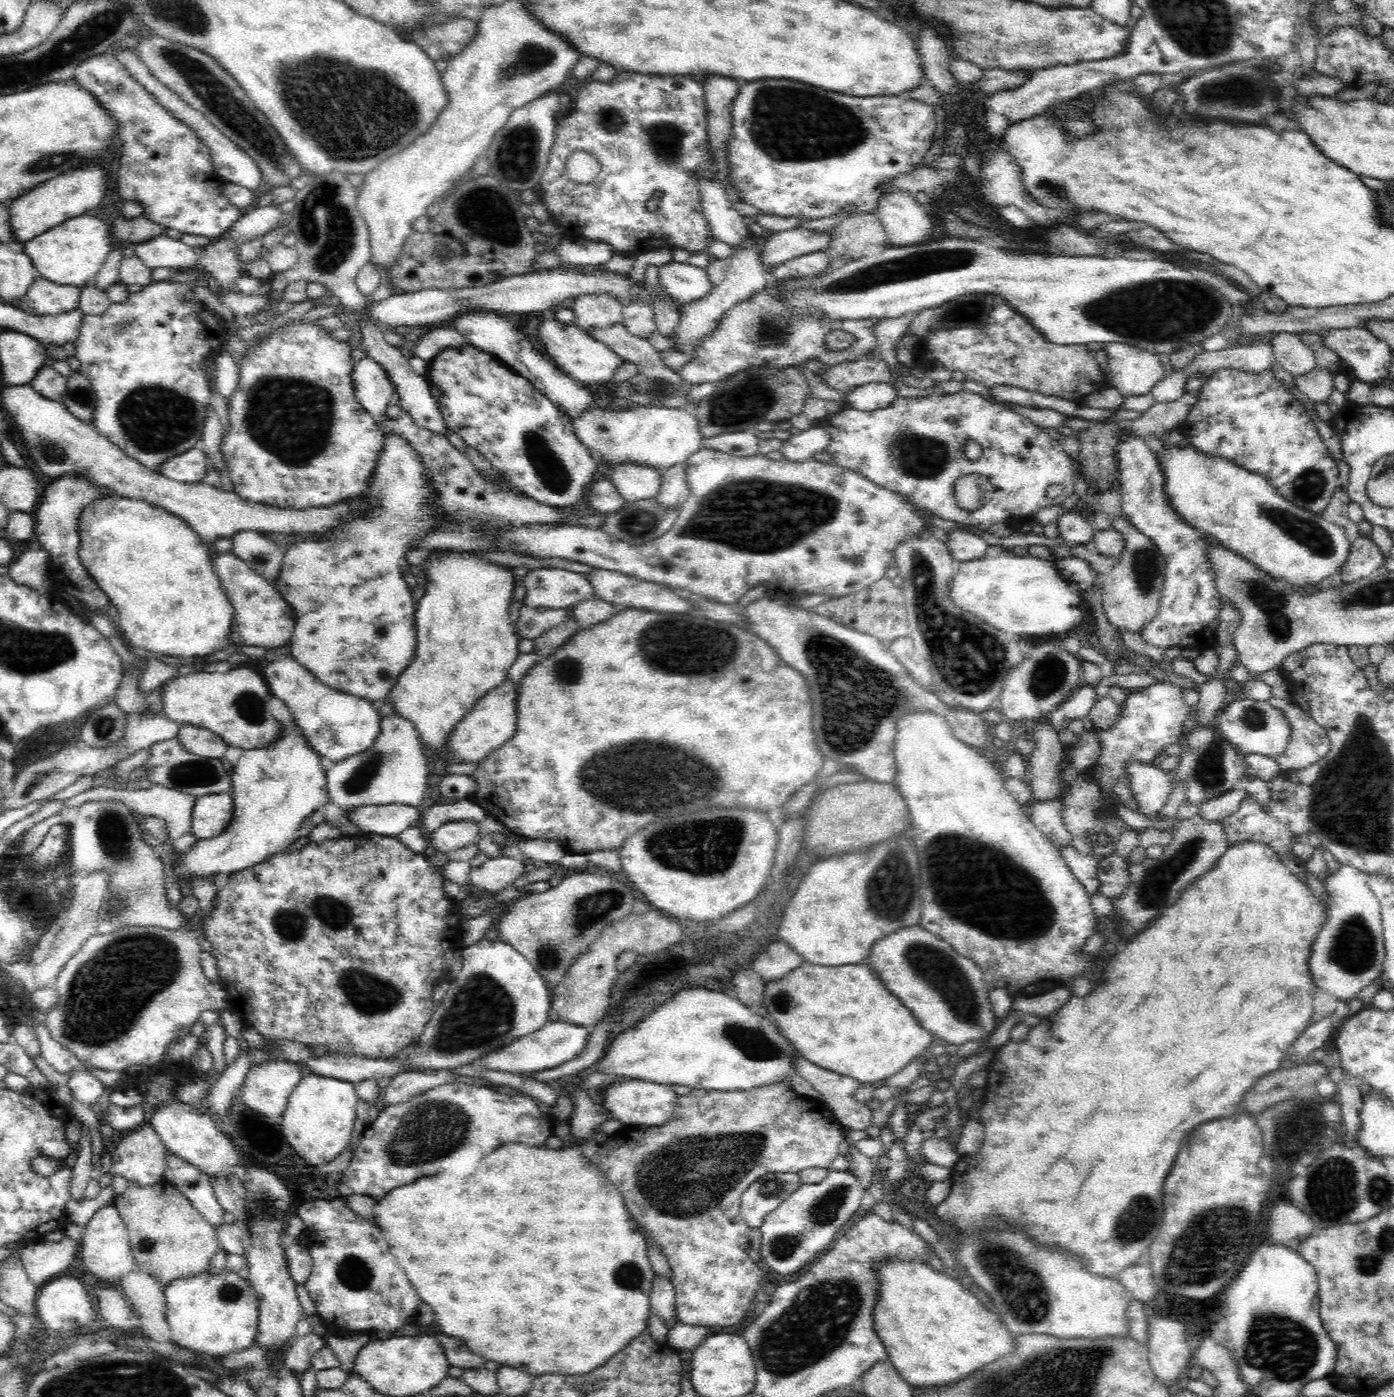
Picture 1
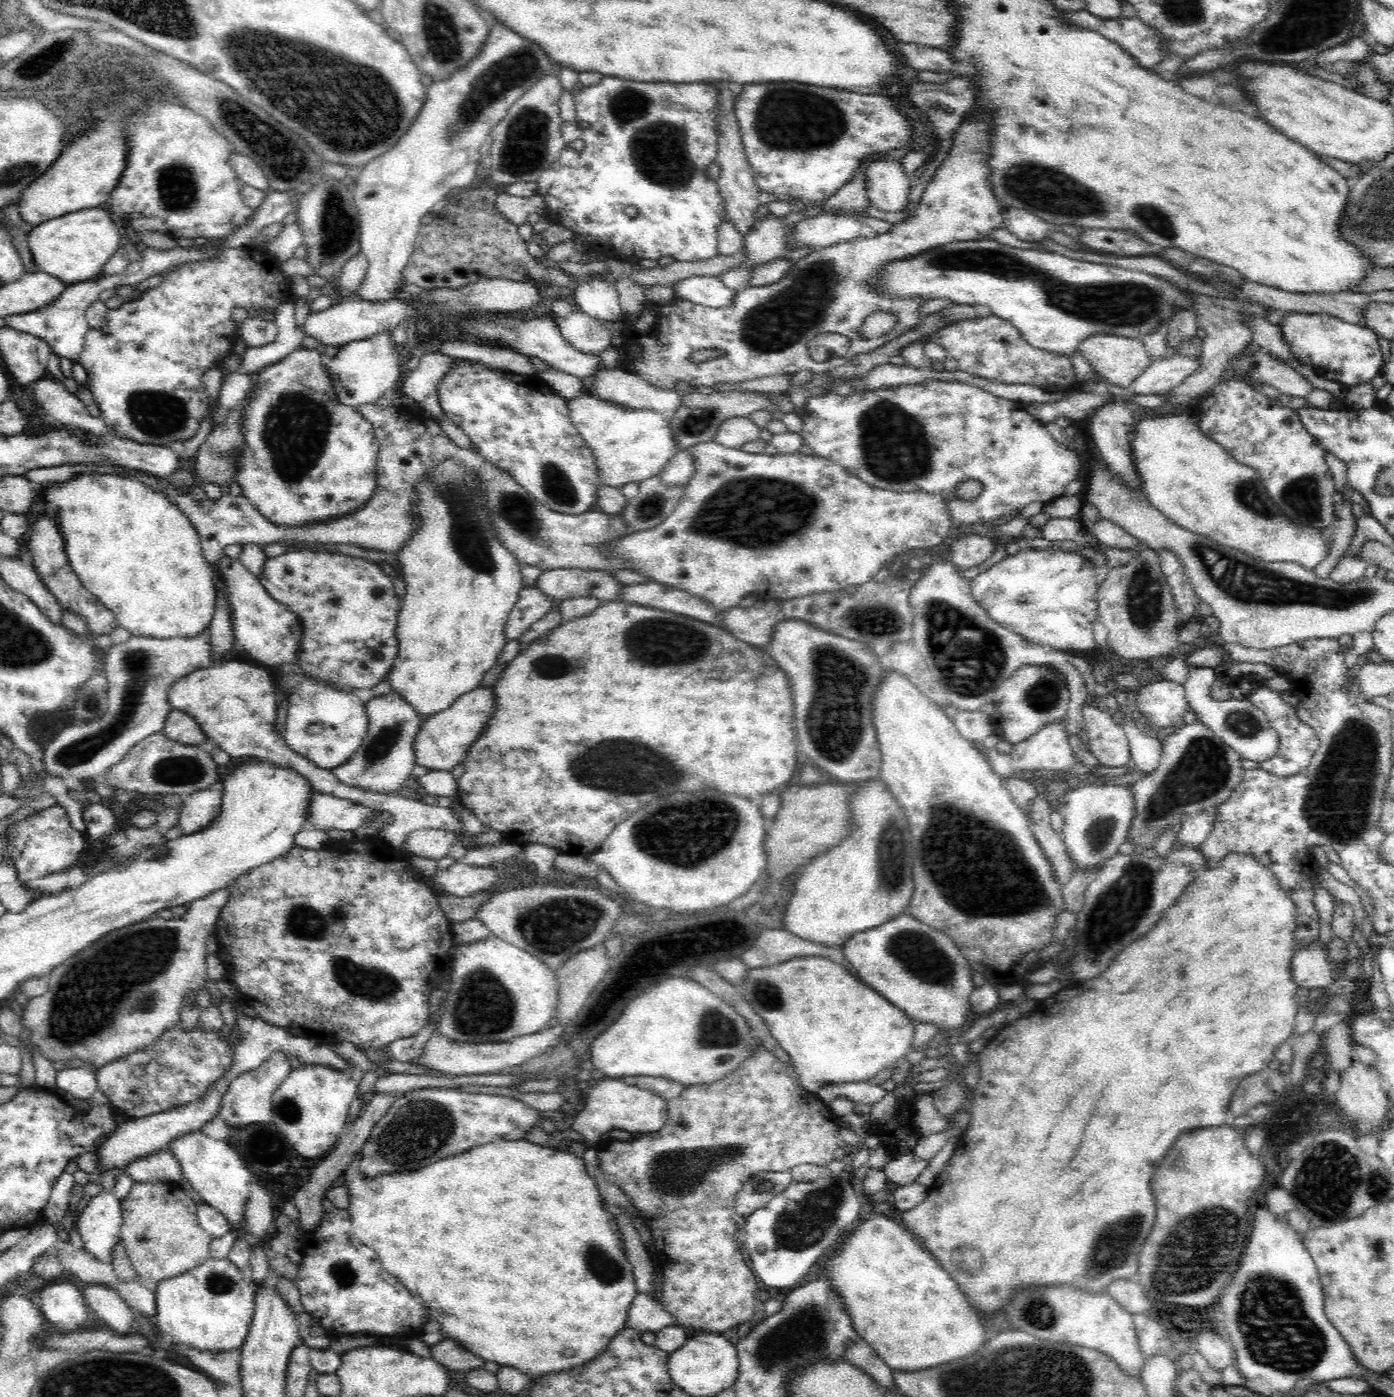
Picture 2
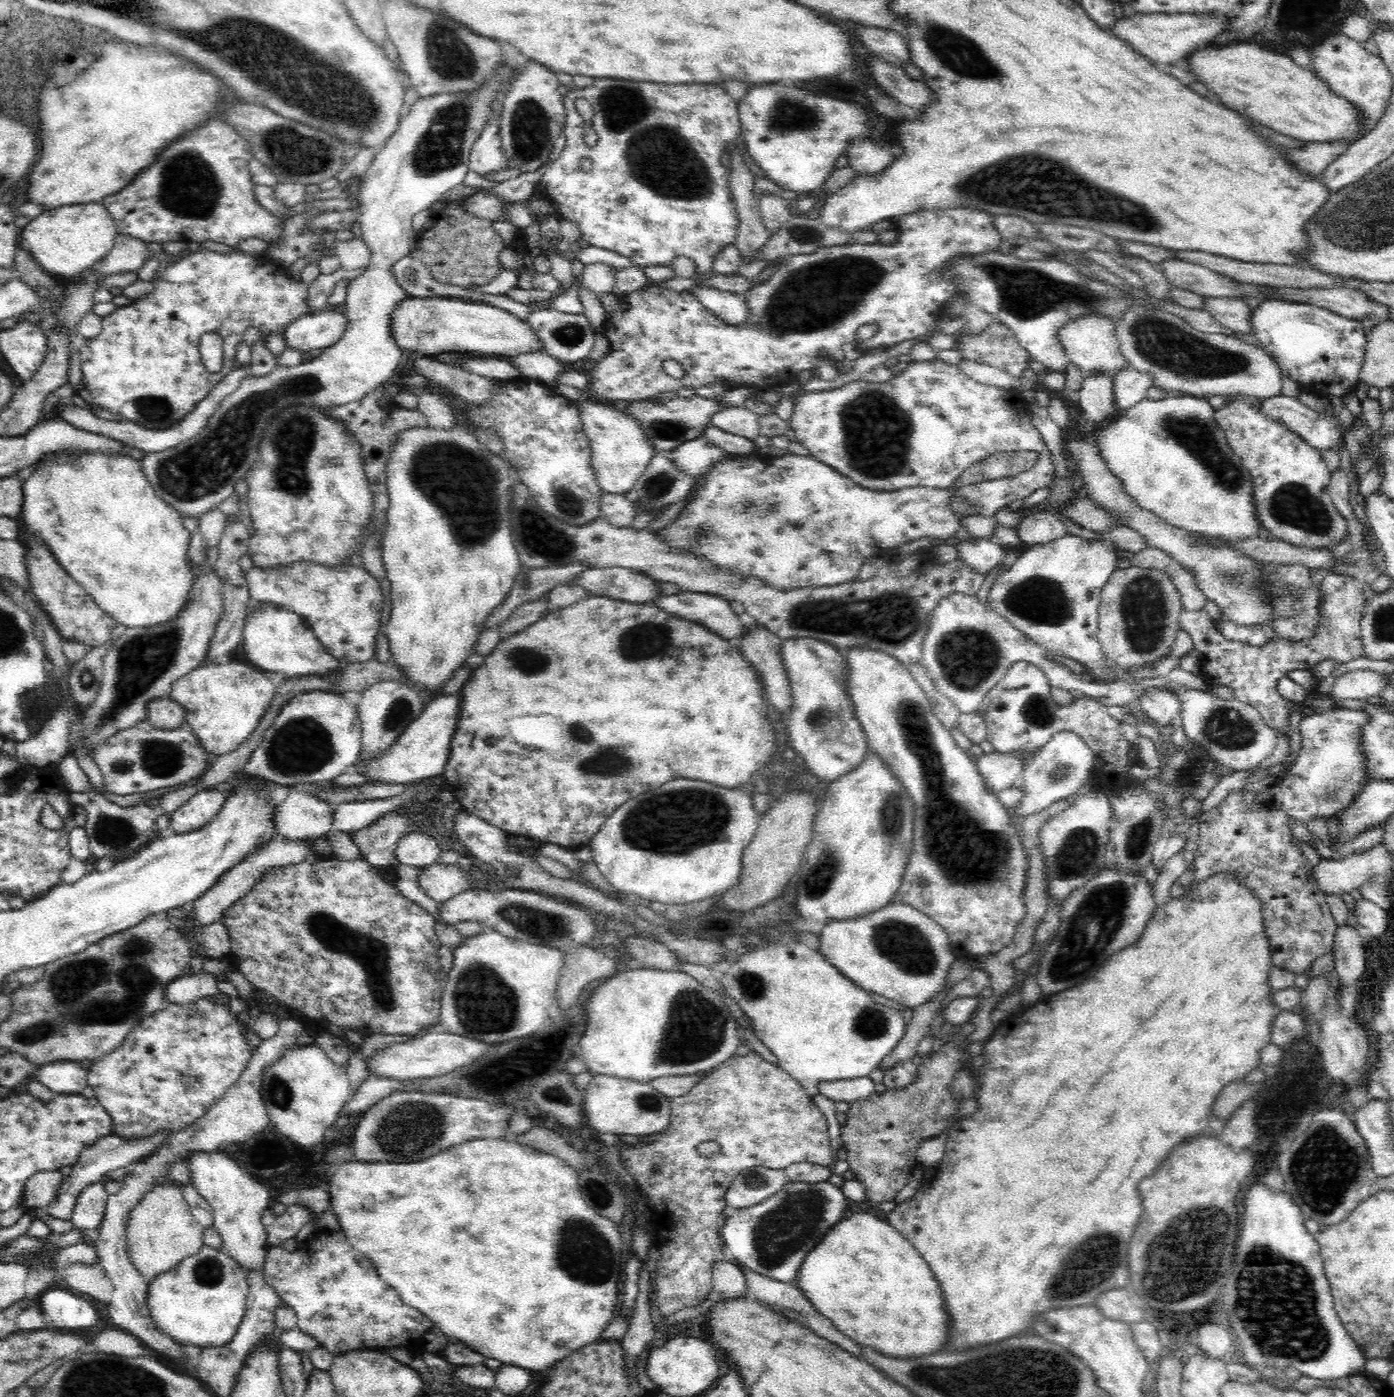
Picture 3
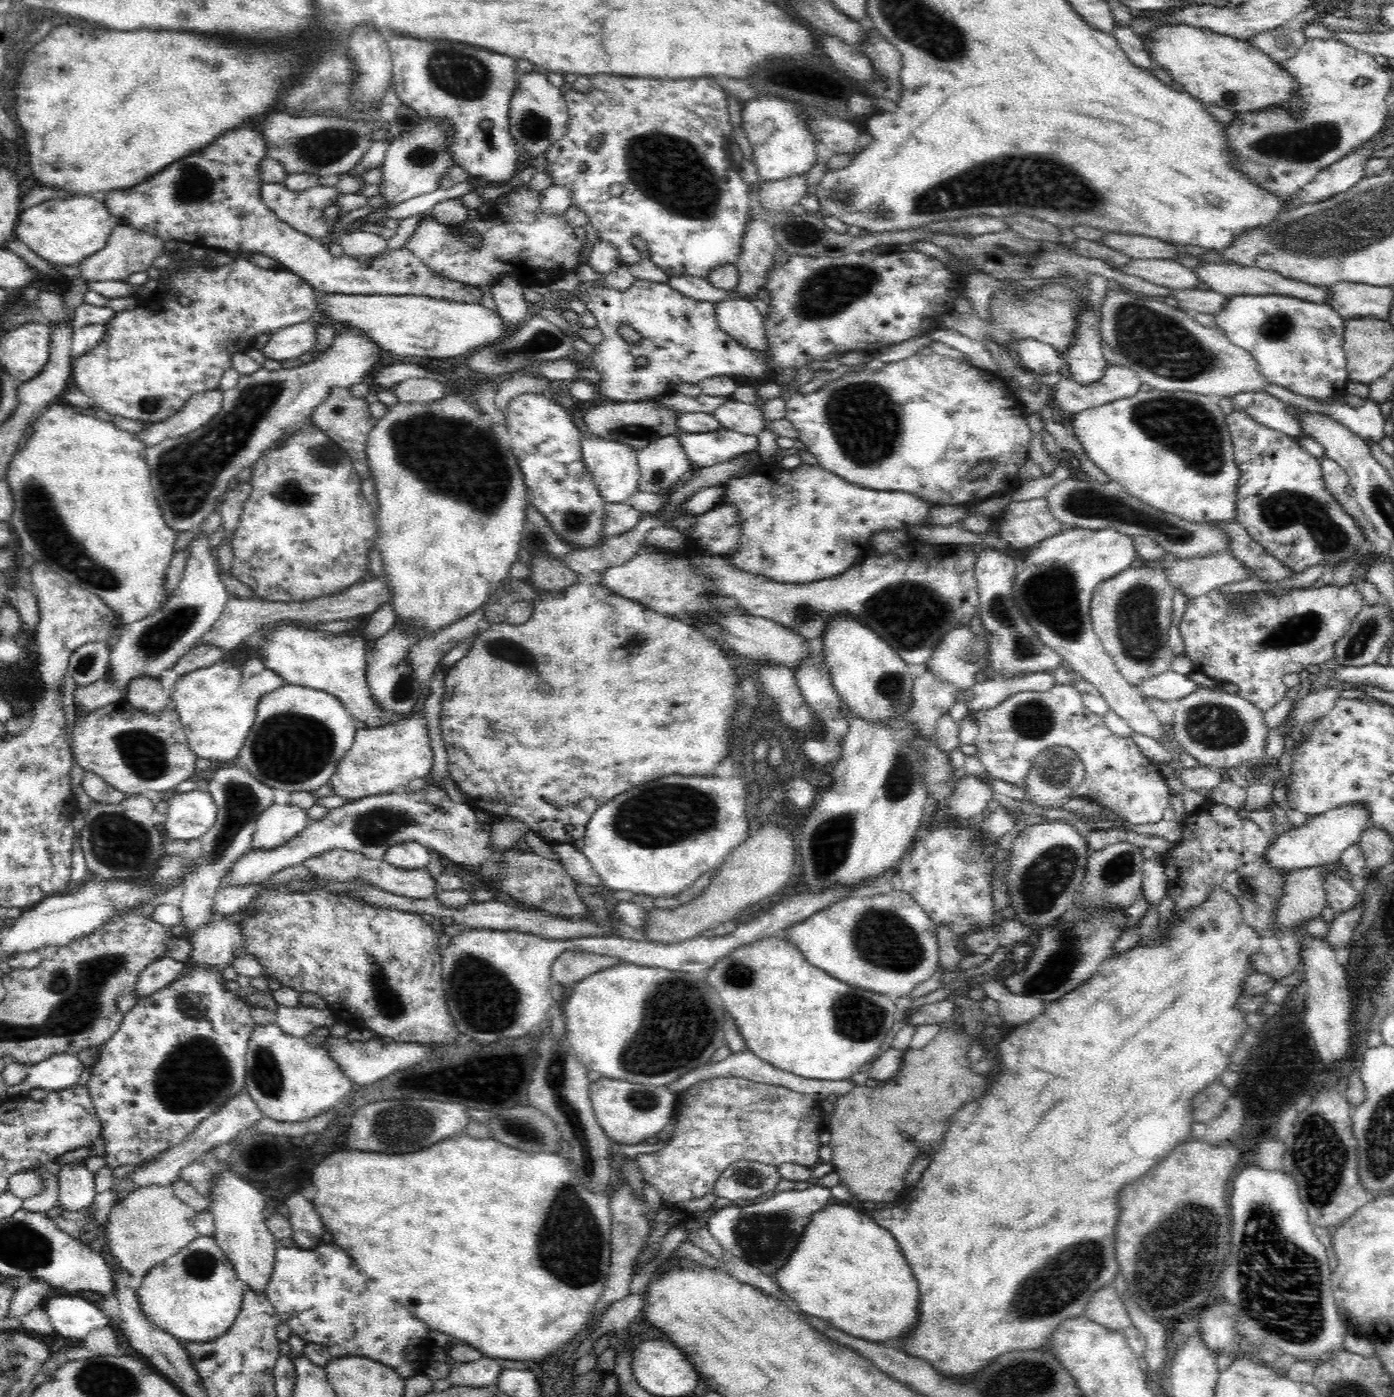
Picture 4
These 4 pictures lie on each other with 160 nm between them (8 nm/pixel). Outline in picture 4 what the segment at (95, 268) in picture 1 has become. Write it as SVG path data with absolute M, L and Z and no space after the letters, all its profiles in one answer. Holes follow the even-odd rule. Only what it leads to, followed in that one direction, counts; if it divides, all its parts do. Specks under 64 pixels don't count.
M76 195L64 199L47 200L19 212L16 222L16 238L27 244L38 256L55 266L79 266L84 258L102 250L117 218L104 202L90 196Z

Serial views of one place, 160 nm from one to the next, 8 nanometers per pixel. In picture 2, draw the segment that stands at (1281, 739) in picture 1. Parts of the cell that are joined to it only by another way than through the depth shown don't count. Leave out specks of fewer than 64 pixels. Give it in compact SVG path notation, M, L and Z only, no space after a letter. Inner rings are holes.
M1196 665L1189 668L1189 676L1183 686L1185 687L1188 705L1198 715L1198 719L1212 730L1212 733L1232 747L1242 760L1264 762L1273 756L1279 749L1278 731L1270 726L1266 713L1255 707L1248 699L1216 700L1210 696L1210 686L1216 680L1213 668L1202 668Z

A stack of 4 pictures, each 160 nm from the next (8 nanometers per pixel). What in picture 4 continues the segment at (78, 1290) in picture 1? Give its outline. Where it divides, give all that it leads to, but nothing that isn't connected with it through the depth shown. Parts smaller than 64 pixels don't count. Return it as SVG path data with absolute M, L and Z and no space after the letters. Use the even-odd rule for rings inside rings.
M70 1294L50 1298L44 1310L55 1330L72 1340L84 1339L93 1330L110 1324L110 1320L92 1302Z

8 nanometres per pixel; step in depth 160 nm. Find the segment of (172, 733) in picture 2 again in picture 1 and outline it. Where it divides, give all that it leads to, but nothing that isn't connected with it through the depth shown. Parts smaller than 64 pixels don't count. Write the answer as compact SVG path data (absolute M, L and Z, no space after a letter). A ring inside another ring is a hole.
M184 724L184 726L180 725L177 738L182 746L192 754L225 761L224 756L229 747L228 743L211 730Z

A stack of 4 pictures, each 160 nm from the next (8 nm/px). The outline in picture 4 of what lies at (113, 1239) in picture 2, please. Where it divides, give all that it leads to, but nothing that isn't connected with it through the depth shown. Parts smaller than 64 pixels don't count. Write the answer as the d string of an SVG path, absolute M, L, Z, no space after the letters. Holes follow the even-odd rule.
M80 1161L61 1162L61 1165L58 1174L59 1206L70 1212L89 1210L98 1193L94 1173Z

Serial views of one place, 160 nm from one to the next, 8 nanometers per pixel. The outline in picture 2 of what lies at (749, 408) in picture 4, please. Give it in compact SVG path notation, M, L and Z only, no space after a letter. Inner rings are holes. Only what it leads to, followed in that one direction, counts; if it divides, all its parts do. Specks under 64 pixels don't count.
M738 416L722 422L714 440L722 446L740 449L744 444L760 439L761 429L748 417Z

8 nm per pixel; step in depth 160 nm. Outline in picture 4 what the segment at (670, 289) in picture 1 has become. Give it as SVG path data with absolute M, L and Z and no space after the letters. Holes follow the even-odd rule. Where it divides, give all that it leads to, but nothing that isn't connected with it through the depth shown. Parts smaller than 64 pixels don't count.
M736 297L726 299L715 303L715 312L719 328L731 338L751 350L768 350L766 318L750 301Z

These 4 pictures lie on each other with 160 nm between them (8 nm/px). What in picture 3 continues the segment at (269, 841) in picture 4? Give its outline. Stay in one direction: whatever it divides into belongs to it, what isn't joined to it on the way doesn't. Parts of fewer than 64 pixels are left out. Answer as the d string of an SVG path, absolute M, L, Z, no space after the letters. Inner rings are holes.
M291 788L288 798L275 808L277 835L304 841L330 835L337 806Z

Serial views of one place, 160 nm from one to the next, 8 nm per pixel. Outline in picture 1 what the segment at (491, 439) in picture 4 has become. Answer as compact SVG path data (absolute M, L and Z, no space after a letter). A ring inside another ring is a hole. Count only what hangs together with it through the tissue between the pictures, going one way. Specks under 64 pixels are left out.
M442 549L445 553L442 555L437 555L432 557L427 565L422 569L427 577L427 583L424 585L426 594L422 599L416 604L416 610L414 610L414 626L416 629L416 652L414 652L414 660L408 664L406 670L402 671L402 674L398 676L398 682L395 682L390 690L389 698L393 703L393 708L395 712L399 714L402 718L406 718L410 722L414 723L416 730L419 732L419 739L423 746L429 748L434 756L442 758L444 754L444 744L448 740L448 736L454 732L456 724L462 722L462 718L474 708L474 704L478 704L490 690L498 688L505 680L508 678L508 670L510 670L514 660L518 658L520 651L518 651L518 637L515 633L515 627L510 620L510 614L508 613L508 608L510 608L511 601L515 597L517 588L514 586L514 575L512 571L496 563L490 563L482 557L478 557L476 554L471 552L462 552L460 550L454 551L453 554L448 552L451 549Z

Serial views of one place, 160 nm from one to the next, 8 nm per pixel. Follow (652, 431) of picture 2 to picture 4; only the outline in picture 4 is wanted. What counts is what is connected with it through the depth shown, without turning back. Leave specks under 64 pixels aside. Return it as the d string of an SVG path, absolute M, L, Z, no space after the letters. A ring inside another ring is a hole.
M583 431L582 459L586 468L592 473L592 478L603 495L605 502L624 503L624 500L632 496L638 490L640 469L638 454L630 445L610 439L604 439L598 435L590 435Z

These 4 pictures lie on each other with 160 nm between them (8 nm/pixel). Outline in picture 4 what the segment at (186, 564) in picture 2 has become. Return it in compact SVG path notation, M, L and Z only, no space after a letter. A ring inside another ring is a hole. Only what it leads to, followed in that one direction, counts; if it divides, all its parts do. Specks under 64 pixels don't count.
M55 400L48 407L36 413L33 423L33 435L23 448L20 448L13 457L10 467L7 468L6 481L14 495L14 512L11 514L9 524L14 526L16 536L20 538L22 552L32 554L38 562L44 561L50 569L60 576L83 588L94 597L99 597L114 611L118 624L127 625L142 620L156 610L162 608L169 600L167 590L164 589L164 580L168 566L175 555L174 544L178 532L174 532L162 515L162 509L155 497L155 490L151 485L151 474L146 461L147 444L134 433L116 427L112 422L105 421L96 416L84 415L76 411L76 407L67 402Z

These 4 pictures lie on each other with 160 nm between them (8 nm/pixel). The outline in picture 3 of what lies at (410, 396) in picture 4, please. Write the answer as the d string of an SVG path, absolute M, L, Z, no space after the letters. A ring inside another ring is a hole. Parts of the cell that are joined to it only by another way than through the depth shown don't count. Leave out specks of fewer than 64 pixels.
M428 388L418 396L418 410L427 418L427 423L438 430L450 430L456 424L456 416L448 404L448 400Z

